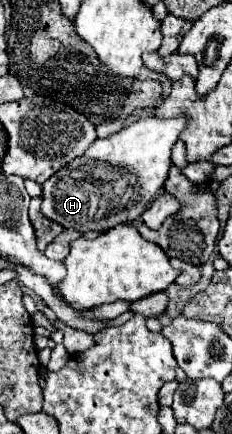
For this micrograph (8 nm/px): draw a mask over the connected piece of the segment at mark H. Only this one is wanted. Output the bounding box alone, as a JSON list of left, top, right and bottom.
[41,116,183,232]

